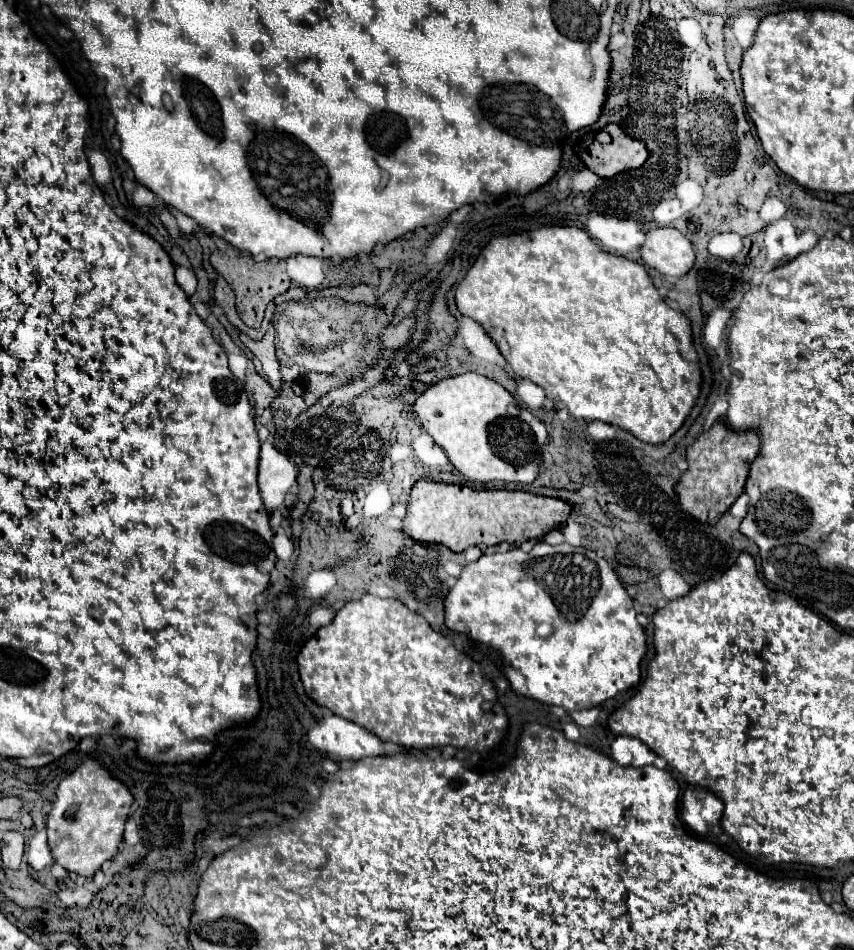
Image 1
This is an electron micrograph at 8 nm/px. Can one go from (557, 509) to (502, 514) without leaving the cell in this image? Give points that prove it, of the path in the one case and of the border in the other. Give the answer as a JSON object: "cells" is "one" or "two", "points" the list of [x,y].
{"cells":"one","points":[[529,515]]}

